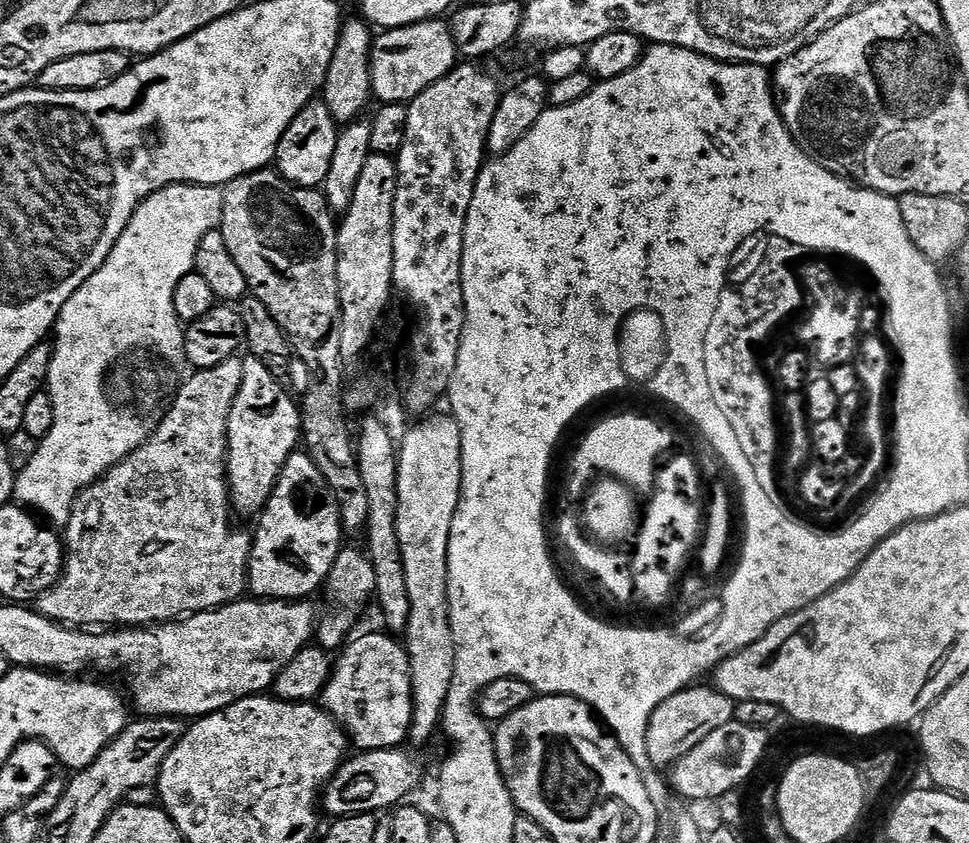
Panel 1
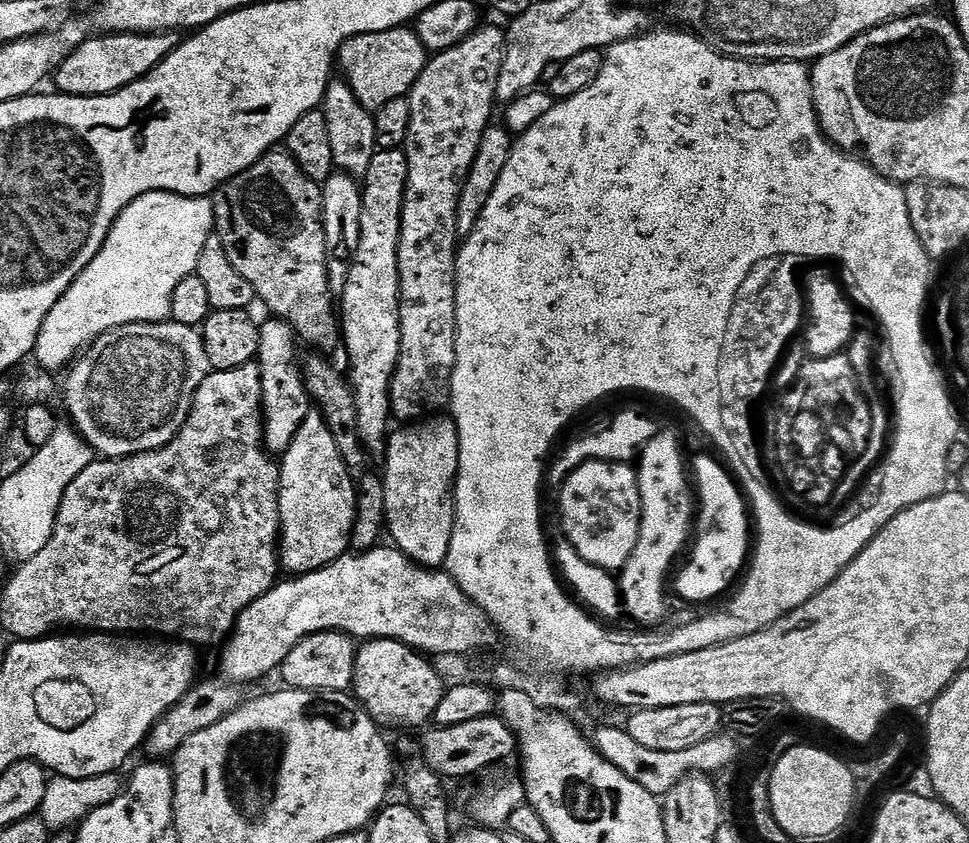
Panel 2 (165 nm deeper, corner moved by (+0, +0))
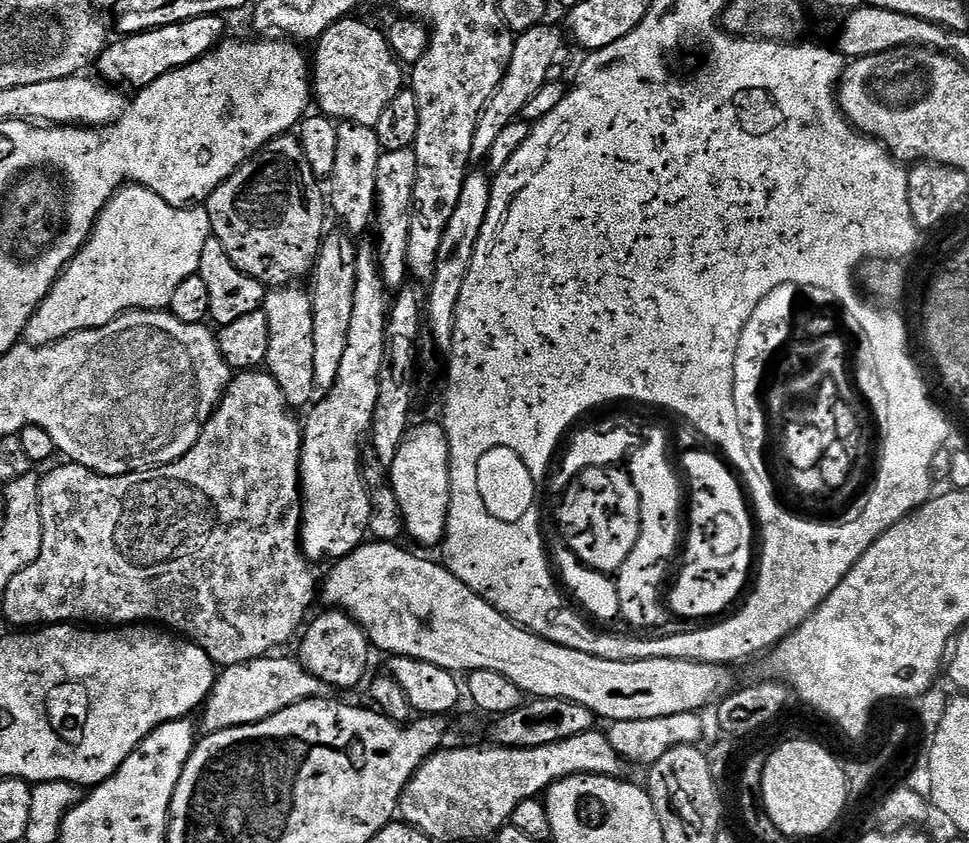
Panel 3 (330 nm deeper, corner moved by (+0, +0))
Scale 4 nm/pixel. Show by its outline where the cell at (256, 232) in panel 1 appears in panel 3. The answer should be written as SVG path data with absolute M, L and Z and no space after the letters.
M292 134L277 136L210 194L206 207L212 236L222 242L222 250L226 250L230 262L234 262L242 274L250 274L250 278L272 290L295 285L315 268L326 235L326 192L320 188L323 188L321 181L317 180L314 170L310 170L310 162L306 162L306 154L302 154L299 139Z

